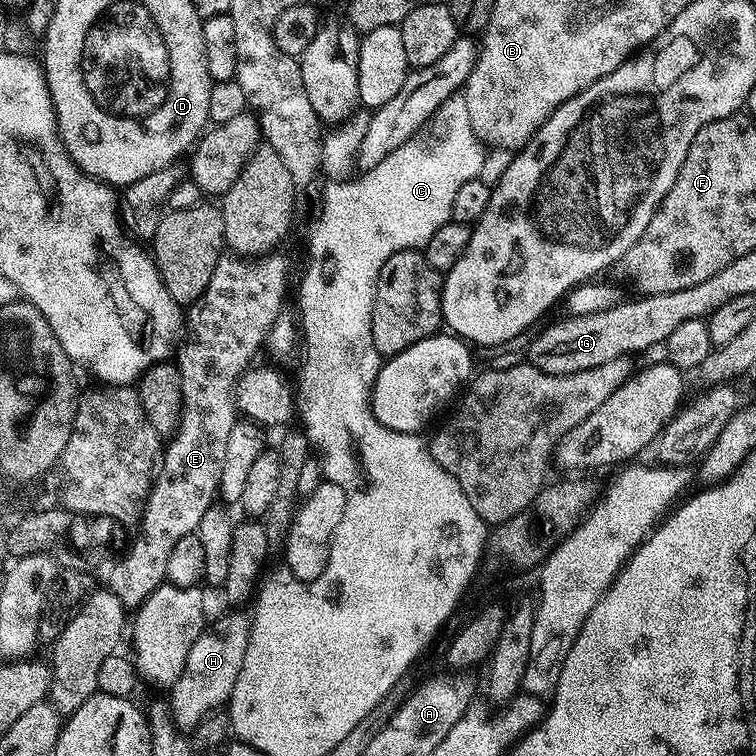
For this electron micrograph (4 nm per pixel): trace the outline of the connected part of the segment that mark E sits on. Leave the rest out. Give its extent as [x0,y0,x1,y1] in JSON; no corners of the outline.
[106,251,288,610]

